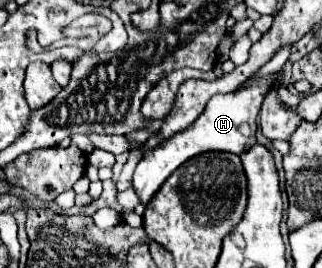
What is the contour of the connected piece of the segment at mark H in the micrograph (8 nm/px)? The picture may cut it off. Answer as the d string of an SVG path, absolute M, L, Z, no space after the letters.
M283 69L269 73L261 79L251 79L249 85L245 85L233 93L215 95L207 103L207 107L199 115L199 119L193 125L189 125L189 129L175 133L173 137L161 141L161 145L155 145L153 149L149 149L149 153L143 153L143 159L139 161L135 175L133 175L133 187L135 187L137 195L141 197L141 203L147 205L151 201L151 197L159 191L159 187L165 183L165 179L187 159L201 155L205 151L225 151L225 153L239 155L245 149L249 149L255 143L255 131L257 131L255 121L257 121L257 113L261 109L261 103L263 103L265 95L273 89L279 89L281 83L283 83Z

